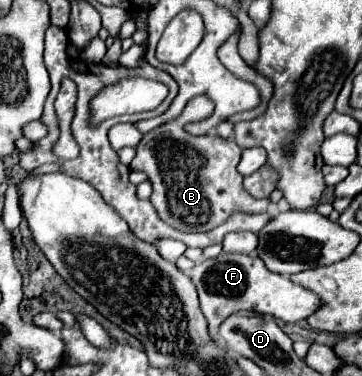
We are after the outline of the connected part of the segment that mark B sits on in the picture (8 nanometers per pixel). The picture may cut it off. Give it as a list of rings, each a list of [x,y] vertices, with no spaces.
[[[181,118],[147,132],[131,160],[131,170],[147,174],[153,192],[151,204],[159,218],[179,232],[207,232],[219,226],[227,214],[243,210],[249,214],[267,212],[269,198],[251,198],[243,188],[243,176],[237,172],[241,148],[233,140],[219,136],[191,136],[183,130]]]

